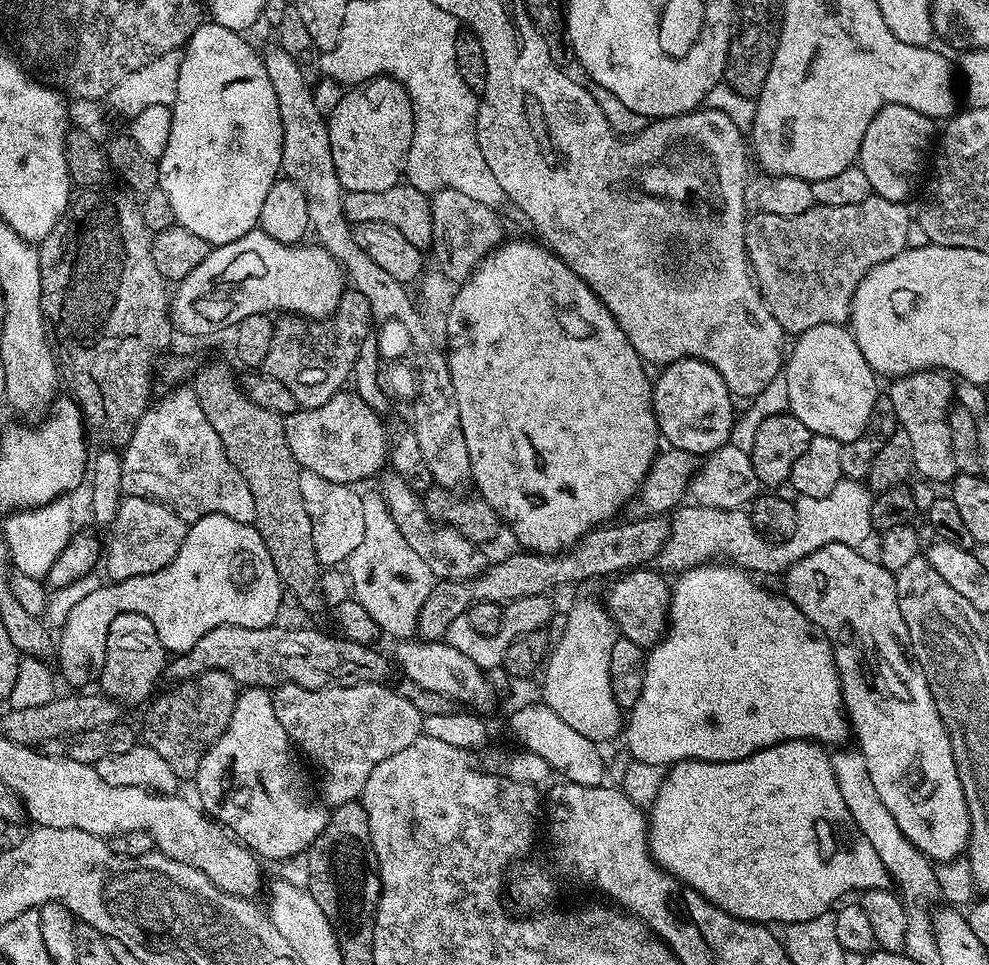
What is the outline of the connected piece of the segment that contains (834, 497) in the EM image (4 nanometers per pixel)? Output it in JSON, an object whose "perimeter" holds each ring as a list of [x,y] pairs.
{"perimeter":[[[849,479],[840,480],[838,486],[822,498],[803,497],[802,506],[796,510],[798,526],[794,526],[794,534],[786,541],[787,547],[792,547],[797,557],[808,556],[827,544],[845,544],[859,549],[874,532],[871,524],[873,497],[863,483]]]}

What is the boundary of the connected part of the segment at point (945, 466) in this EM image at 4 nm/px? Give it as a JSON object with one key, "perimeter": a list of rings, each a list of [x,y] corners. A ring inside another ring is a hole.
{"perimeter":[[[925,370],[897,376],[891,384],[892,389],[886,392],[886,398],[892,403],[891,412],[896,416],[897,425],[910,438],[915,475],[947,485],[958,472],[948,429],[948,413],[954,404],[953,377],[943,370]]]}

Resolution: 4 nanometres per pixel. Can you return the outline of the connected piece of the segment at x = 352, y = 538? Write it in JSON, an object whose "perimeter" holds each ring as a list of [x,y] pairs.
{"perimeter":[[[301,471],[298,478],[298,486],[302,486],[302,502],[306,502],[306,514],[310,514],[310,526],[312,527],[312,541],[316,547],[316,556],[321,565],[340,566],[347,561],[350,554],[362,542],[362,534],[365,530],[365,522],[362,518],[362,496],[355,492],[355,487],[338,482],[330,482],[313,472]]]}

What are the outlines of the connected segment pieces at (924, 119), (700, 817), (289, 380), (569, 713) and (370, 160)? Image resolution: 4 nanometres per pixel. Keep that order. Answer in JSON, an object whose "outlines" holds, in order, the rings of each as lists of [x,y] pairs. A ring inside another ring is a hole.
{"outlines":[[[[888,104],[874,114],[870,126],[866,126],[866,138],[862,138],[858,167],[866,174],[875,195],[901,202],[909,199],[907,196],[915,190],[916,183],[918,188],[926,172],[926,161],[934,144],[932,128],[933,120],[918,110],[910,110],[910,106]]],[[[787,740],[775,744],[772,748],[755,752],[745,760],[734,762],[680,760],[665,771],[664,781],[658,790],[658,798],[654,798],[647,821],[648,848],[652,851],[652,859],[655,860],[656,867],[663,868],[685,889],[697,892],[704,900],[709,900],[715,908],[721,908],[723,912],[730,914],[734,920],[747,920],[749,924],[783,926],[806,922],[829,911],[833,907],[831,904],[847,892],[859,893],[861,890],[870,888],[887,889],[890,884],[889,872],[886,866],[882,866],[882,858],[878,858],[878,850],[870,846],[870,838],[866,838],[866,834],[858,830],[850,810],[846,810],[842,790],[838,790],[838,778],[834,778],[831,755],[814,740]]],[[[355,290],[341,296],[340,304],[332,315],[322,320],[310,320],[307,316],[284,314],[275,321],[274,342],[270,342],[270,351],[262,365],[270,378],[278,378],[282,386],[294,394],[297,405],[302,408],[317,408],[334,393],[341,391],[344,384],[356,371],[358,354],[362,342],[373,331],[374,315],[366,298]]],[[[580,600],[568,612],[560,637],[555,637],[546,656],[544,670],[544,696],[542,703],[558,714],[573,730],[586,738],[603,742],[612,740],[622,732],[622,709],[614,698],[610,686],[610,650],[618,639],[615,631],[600,632],[592,619],[600,612],[596,604]],[[621,716],[621,720],[620,720]]],[[[377,76],[349,87],[327,117],[329,144],[345,191],[388,190],[399,183],[413,141],[413,110],[408,92],[396,79]]]]}

